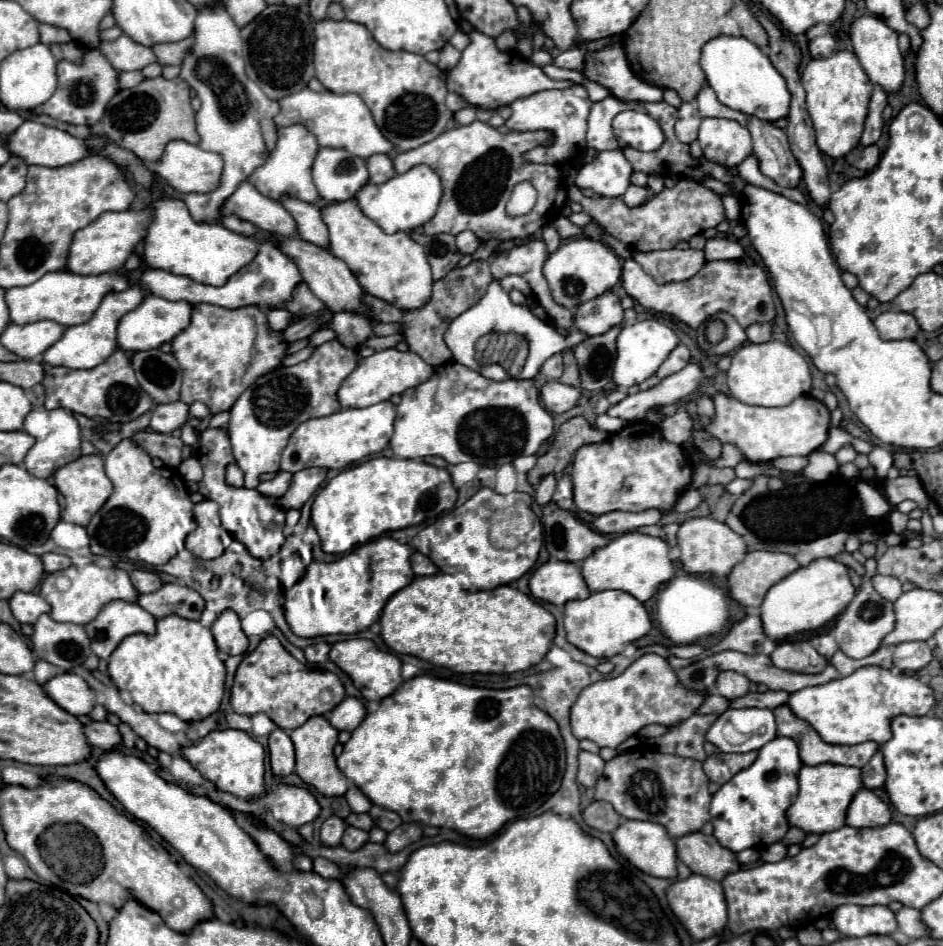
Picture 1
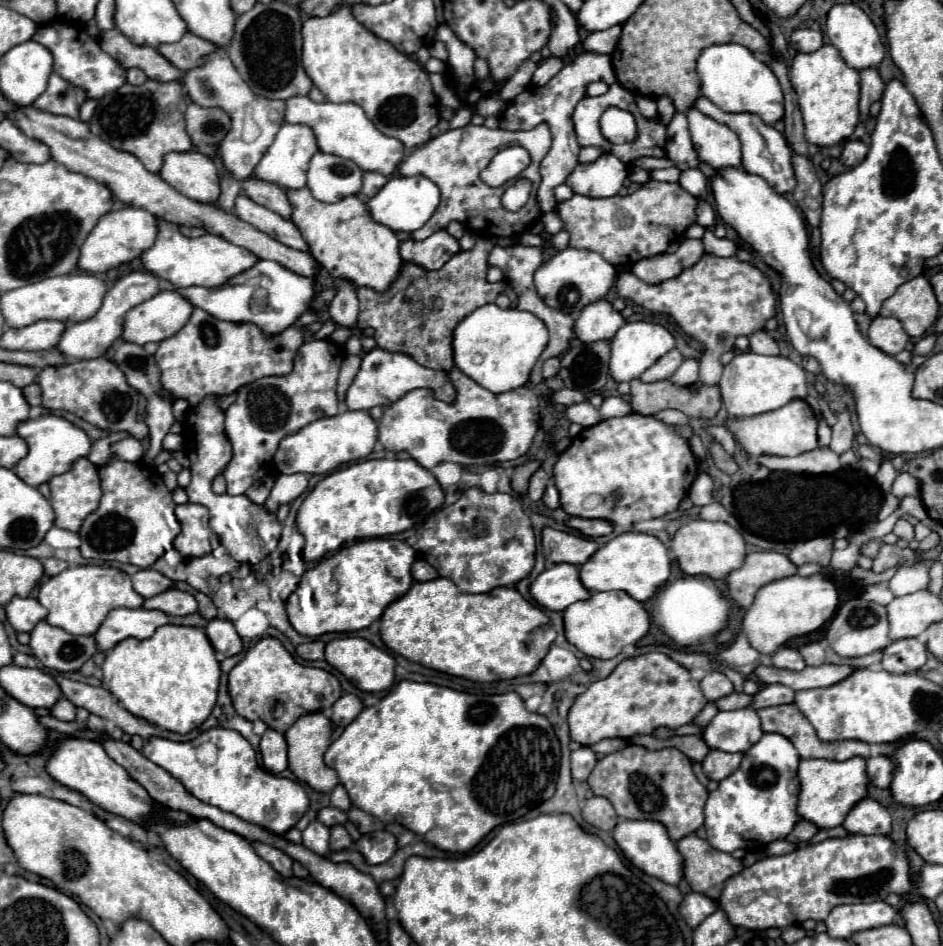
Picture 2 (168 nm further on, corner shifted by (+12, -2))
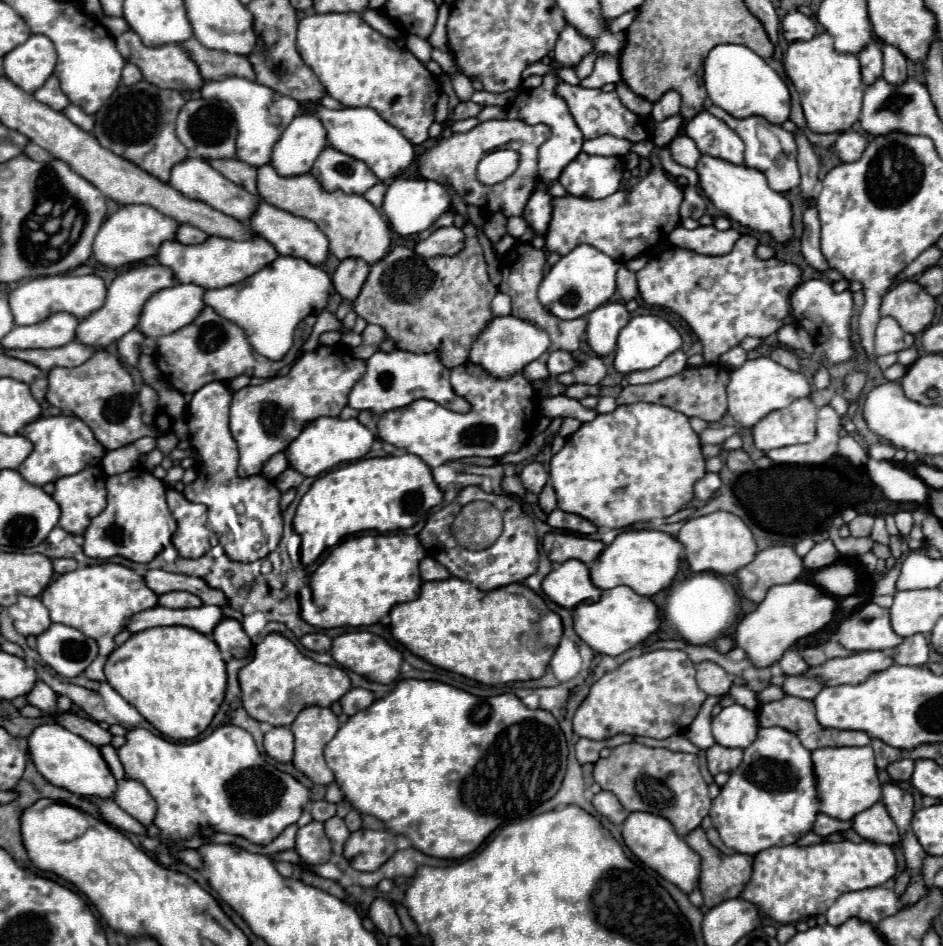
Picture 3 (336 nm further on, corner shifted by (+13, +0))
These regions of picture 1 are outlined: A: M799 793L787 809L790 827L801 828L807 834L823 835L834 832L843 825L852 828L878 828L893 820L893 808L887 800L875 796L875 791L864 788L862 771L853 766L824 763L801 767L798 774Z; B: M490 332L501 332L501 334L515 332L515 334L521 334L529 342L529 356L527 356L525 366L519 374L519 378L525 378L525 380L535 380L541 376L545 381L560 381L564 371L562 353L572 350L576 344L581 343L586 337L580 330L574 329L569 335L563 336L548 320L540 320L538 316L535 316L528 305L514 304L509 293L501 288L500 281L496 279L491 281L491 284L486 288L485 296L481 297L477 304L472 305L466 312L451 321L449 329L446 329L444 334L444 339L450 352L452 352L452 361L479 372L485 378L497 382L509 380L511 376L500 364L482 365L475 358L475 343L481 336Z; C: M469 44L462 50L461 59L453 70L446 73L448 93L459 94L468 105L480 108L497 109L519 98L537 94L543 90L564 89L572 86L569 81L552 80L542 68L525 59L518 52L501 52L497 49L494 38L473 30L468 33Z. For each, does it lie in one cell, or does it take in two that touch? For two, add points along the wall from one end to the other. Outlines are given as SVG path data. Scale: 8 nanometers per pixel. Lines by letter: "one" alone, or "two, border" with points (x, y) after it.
A: two, border (863, 786), (852, 798), (846, 809), (846, 824)
B: two, border (561, 353), (554, 353), (542, 365), (538, 373), (539, 375)
C: one

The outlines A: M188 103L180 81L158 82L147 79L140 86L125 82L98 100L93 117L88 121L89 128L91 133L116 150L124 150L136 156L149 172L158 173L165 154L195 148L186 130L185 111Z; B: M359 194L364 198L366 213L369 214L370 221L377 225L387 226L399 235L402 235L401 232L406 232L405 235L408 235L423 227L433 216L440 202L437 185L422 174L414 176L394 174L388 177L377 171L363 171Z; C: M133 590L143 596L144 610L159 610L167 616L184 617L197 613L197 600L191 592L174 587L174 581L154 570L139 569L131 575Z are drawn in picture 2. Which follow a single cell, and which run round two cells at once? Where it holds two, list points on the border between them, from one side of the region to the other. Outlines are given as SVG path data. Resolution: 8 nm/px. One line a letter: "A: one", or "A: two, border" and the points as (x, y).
A: one
B: two, border (389, 177), (374, 194), (364, 198)
C: two, border (173, 587), (169, 587), (144, 599)

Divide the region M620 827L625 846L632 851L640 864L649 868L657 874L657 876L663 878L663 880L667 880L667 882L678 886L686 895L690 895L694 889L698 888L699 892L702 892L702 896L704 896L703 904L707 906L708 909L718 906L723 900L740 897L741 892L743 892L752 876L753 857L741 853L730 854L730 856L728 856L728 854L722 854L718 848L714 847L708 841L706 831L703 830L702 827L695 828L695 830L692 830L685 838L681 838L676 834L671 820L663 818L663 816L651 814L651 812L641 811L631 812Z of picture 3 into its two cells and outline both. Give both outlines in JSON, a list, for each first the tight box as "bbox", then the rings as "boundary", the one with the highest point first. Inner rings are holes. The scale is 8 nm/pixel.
[{"bbox":[621,812,701,895],"boundary":[[[631,812],[621,825],[625,846],[629,848],[637,861],[653,871],[657,876],[678,886],[686,895],[699,887],[701,858],[689,848],[685,838],[676,834],[672,821],[651,812]]]},{"bbox":[685,827,753,909],"boundary":[[[702,827],[695,828],[685,839],[689,848],[701,858],[701,873],[699,878],[699,892],[704,896],[703,904],[708,909],[718,906],[723,900],[730,900],[740,897],[746,884],[750,881],[753,872],[753,857],[748,854],[722,854],[718,848],[714,847],[706,837],[706,831]]]}]

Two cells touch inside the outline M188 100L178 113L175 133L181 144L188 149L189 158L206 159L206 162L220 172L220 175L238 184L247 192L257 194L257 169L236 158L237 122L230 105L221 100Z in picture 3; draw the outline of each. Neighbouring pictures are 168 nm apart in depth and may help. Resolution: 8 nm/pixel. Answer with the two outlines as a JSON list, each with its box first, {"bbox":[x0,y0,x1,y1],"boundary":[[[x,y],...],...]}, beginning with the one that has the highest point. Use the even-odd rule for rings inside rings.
[{"bbox":[175,100,237,159],"boundary":[[[188,100],[178,113],[175,133],[188,149],[189,158],[219,159],[236,156],[237,122],[230,105],[221,100]]]},{"bbox":[206,158,257,194],"boundary":[[[219,158],[219,159],[206,159],[206,162],[220,172],[220,175],[228,178],[228,180],[238,184],[247,192],[251,194],[257,194],[257,169],[250,164],[238,160],[238,158]]]}]

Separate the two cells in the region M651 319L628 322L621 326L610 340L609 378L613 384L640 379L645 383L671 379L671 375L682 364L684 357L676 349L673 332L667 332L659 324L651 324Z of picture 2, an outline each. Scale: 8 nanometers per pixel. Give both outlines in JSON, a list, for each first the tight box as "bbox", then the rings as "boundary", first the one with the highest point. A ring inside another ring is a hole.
[{"bbox":[609,319,676,384],"boundary":[[[651,319],[640,322],[628,322],[621,326],[610,340],[609,378],[613,384],[640,379],[643,372],[655,364],[661,356],[676,349],[673,332],[667,332],[659,324],[651,324]]]},{"bbox":[640,349,684,383],"boundary":[[[673,349],[661,356],[655,364],[643,372],[640,380],[645,383],[659,382],[660,380],[671,379],[671,375],[682,364],[684,357],[679,350]]]}]

